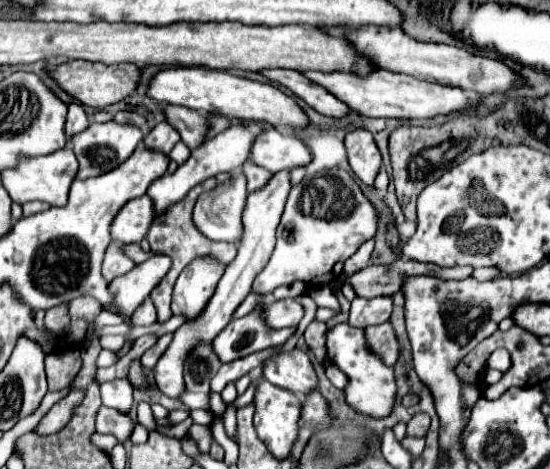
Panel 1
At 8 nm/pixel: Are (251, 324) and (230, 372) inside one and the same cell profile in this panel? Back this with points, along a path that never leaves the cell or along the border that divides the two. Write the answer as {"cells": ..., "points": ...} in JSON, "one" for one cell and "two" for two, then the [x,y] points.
{"cells":"two","points":[[223,364],[231,363],[236,359],[247,357],[252,353],[263,352],[263,350],[269,348],[276,348],[277,350]]}

